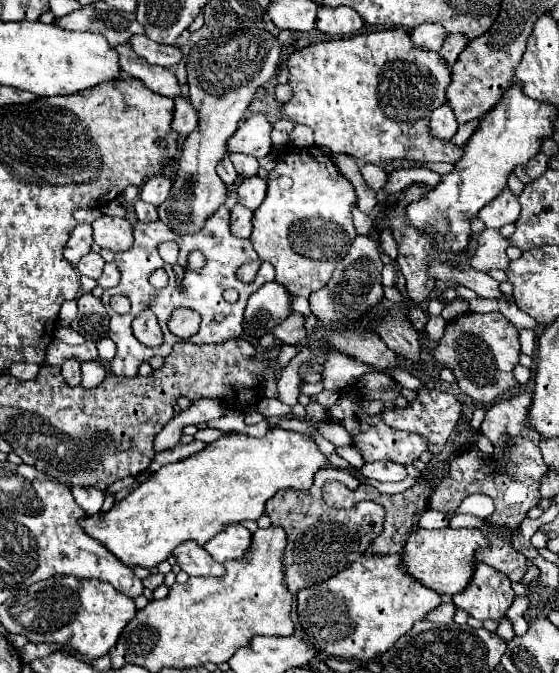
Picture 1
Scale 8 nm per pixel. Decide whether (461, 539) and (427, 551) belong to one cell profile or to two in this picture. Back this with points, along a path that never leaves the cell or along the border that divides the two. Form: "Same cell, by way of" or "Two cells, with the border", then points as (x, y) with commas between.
Same cell, by way of (437, 547)

